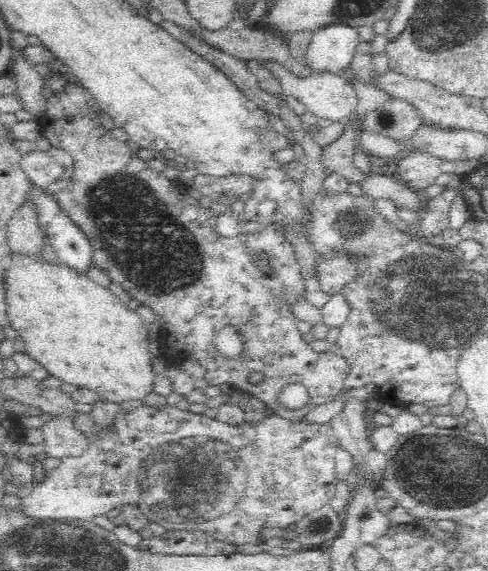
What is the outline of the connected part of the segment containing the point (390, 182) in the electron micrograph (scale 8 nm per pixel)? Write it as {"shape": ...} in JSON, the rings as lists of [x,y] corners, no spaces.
{"shape":[[[380,172],[368,176],[366,180],[362,190],[369,198],[392,201],[397,208],[406,208],[416,215],[428,213],[432,207],[433,197],[410,189],[408,185],[399,182],[395,176],[387,176]]]}

